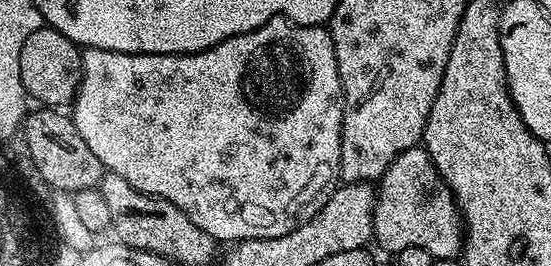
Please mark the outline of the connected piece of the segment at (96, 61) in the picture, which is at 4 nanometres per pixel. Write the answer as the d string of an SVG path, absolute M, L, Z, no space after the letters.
M280 16L270 18L266 26L259 26L253 32L233 36L196 54L122 54L84 49L82 56L83 79L80 80L79 90L73 101L75 127L77 132L81 132L81 140L89 144L93 156L97 156L97 160L101 160L101 164L110 173L125 176L125 180L129 180L129 184L133 184L133 188L141 192L169 200L177 208L181 208L181 212L185 212L185 216L189 216L189 220L193 220L197 228L209 232L216 243L234 244L244 242L246 238L285 236L304 221L308 211L336 185L343 135L340 114L343 85L339 79L330 29L323 26L297 26Z

